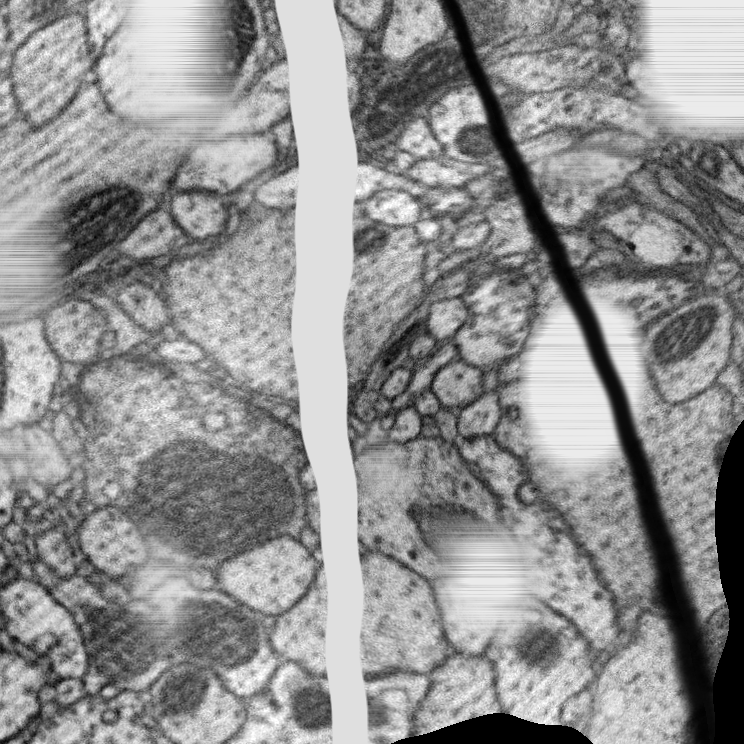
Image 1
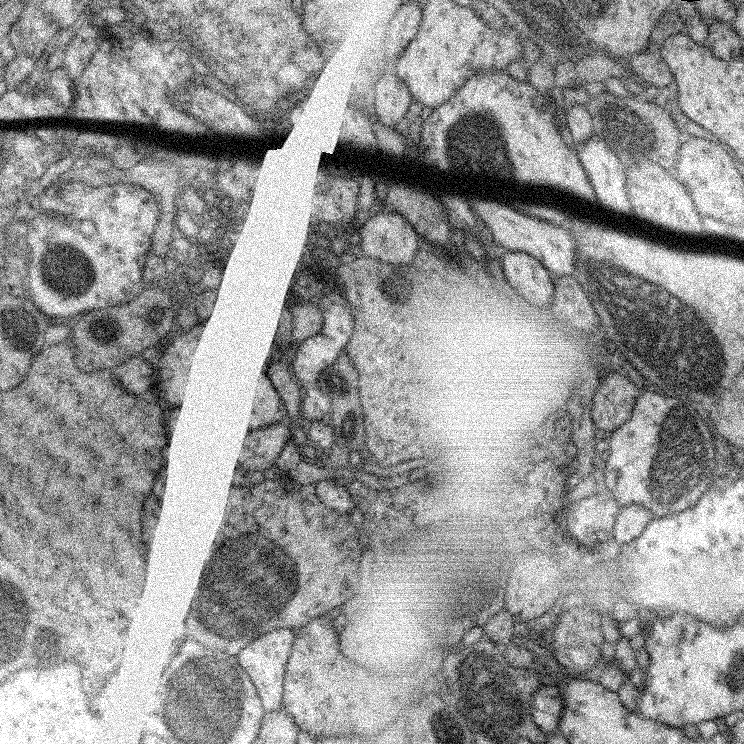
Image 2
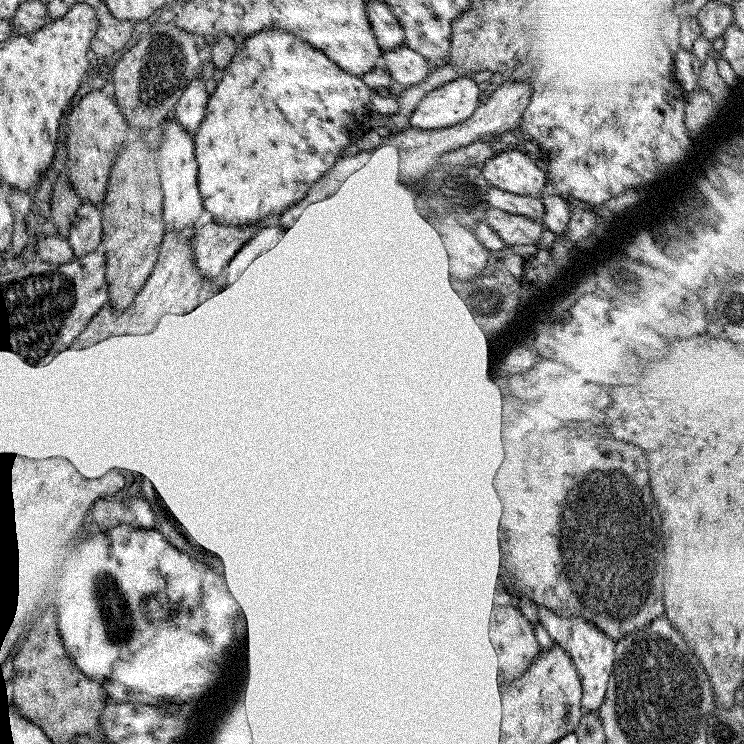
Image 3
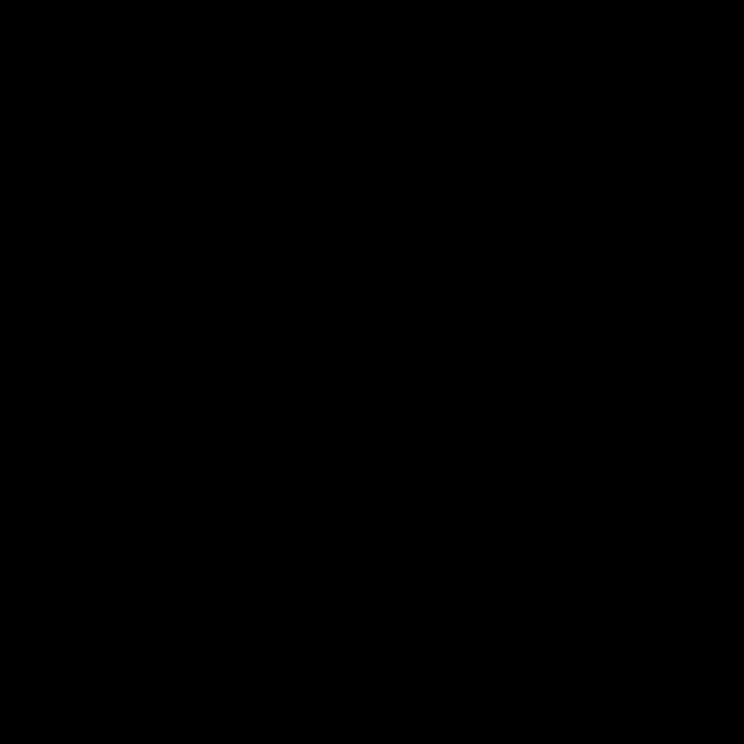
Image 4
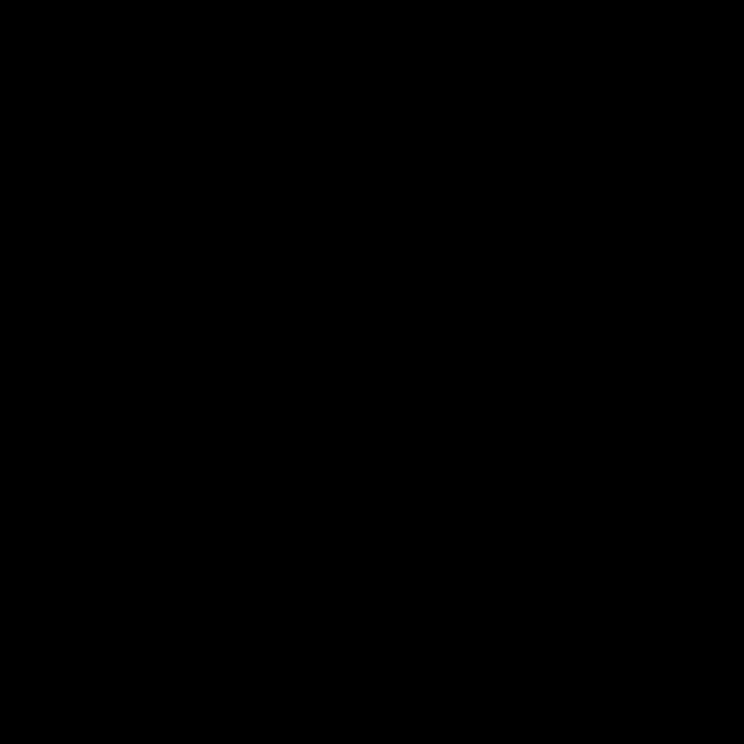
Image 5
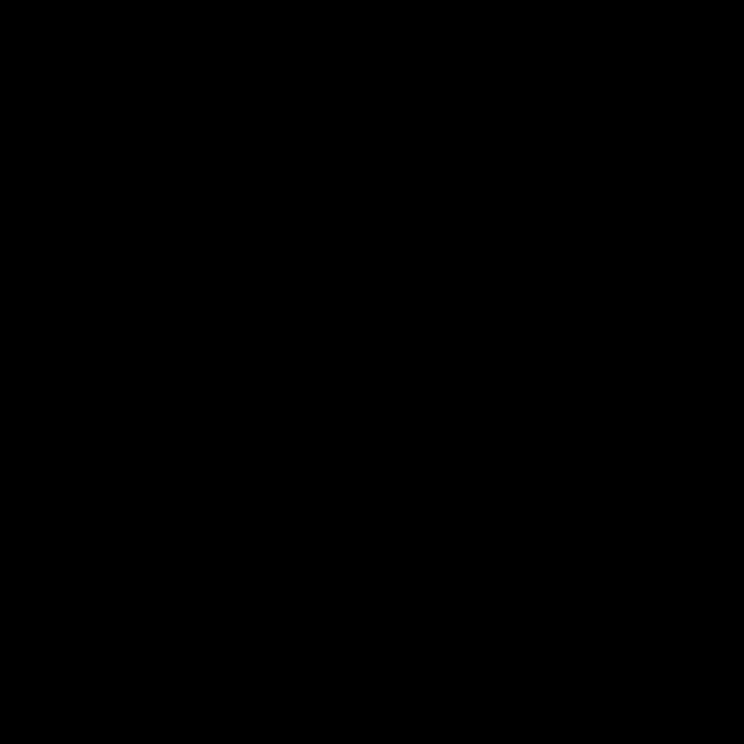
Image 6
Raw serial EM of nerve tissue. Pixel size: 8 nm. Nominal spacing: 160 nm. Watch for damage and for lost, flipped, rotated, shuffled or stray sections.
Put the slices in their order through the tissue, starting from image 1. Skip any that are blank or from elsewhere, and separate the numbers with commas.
1, 2, 3

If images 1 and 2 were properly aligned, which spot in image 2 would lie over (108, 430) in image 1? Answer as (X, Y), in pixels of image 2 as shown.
(549, 486)

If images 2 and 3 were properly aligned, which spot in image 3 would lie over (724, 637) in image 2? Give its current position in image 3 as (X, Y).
(170, 703)

